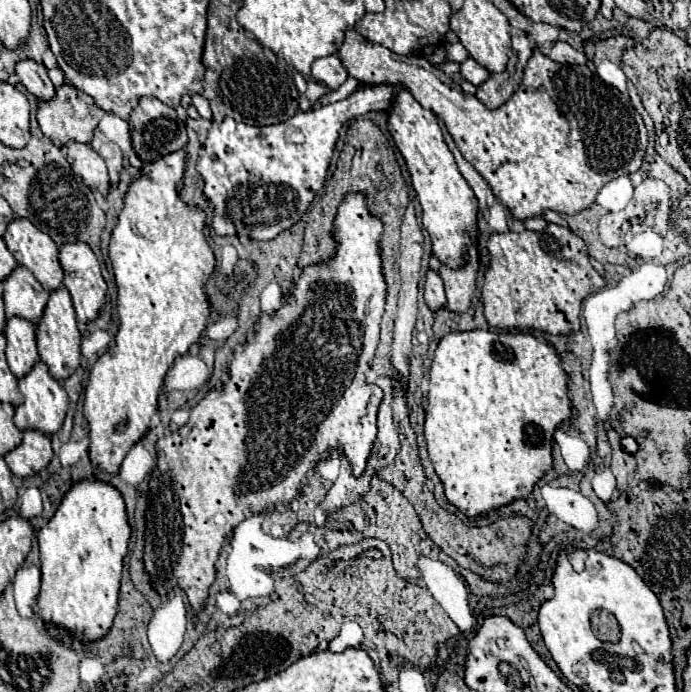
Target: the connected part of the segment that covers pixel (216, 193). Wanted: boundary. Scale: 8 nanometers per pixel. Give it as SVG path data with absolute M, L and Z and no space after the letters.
M371 84L363 90L353 92L341 102L325 104L311 112L297 112L289 122L281 122L277 126L249 126L233 122L233 118L225 118L223 122L213 122L209 128L207 140L203 144L203 154L197 160L197 170L205 180L205 196L215 204L215 220L213 230L219 236L227 234L227 220L233 222L237 234L247 234L255 240L273 240L283 230L291 228L309 208L315 194L323 188L327 168L335 150L335 142L339 136L339 128L357 116L369 114L373 110L387 110L395 98L395 84Z

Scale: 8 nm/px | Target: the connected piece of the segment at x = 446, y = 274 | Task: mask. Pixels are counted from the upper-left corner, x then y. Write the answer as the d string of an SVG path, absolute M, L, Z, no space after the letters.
M469 254L467 262L459 268L449 268L445 264L441 264L439 274L445 282L445 294L447 294L447 308L453 312L465 312L471 306L471 298L475 292L475 266L469 262Z

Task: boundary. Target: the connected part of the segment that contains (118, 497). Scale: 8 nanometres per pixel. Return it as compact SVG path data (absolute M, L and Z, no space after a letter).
M99 478L73 482L47 530L41 530L37 538L41 552L39 610L43 620L67 628L81 642L105 636L117 612L123 558L131 538L123 494Z

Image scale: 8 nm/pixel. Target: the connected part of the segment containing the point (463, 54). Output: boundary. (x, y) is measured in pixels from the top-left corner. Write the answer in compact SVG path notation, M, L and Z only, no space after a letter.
M455 42L455 44L445 44L445 52L447 52L447 62L463 62L469 58L469 52L463 48L463 44Z

